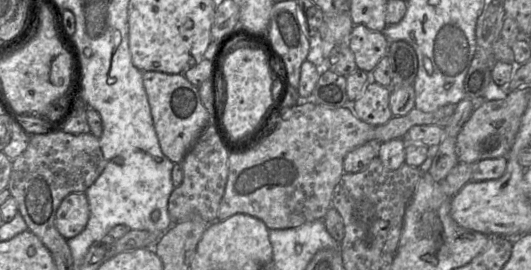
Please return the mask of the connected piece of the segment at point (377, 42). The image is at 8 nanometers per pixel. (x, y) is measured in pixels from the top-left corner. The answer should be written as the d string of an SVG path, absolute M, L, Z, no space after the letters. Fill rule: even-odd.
M354 25L349 40L357 67L368 73L387 55L389 44L383 32L370 30L364 25Z

